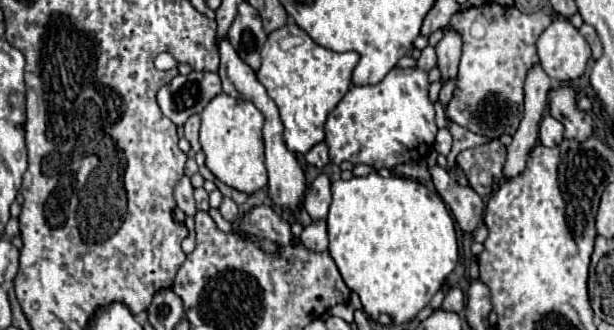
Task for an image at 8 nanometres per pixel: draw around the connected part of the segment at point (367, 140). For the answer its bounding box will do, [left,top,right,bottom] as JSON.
[325,67,437,169]

